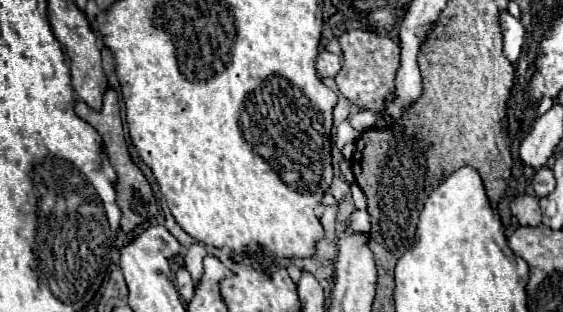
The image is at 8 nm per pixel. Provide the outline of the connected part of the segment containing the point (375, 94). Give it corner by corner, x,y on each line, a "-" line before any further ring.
363,29
347,31
339,37
343,49
343,69
337,73
335,83
339,91
357,107
379,111
385,97
393,93
395,71
399,67
399,45
387,35
375,35

